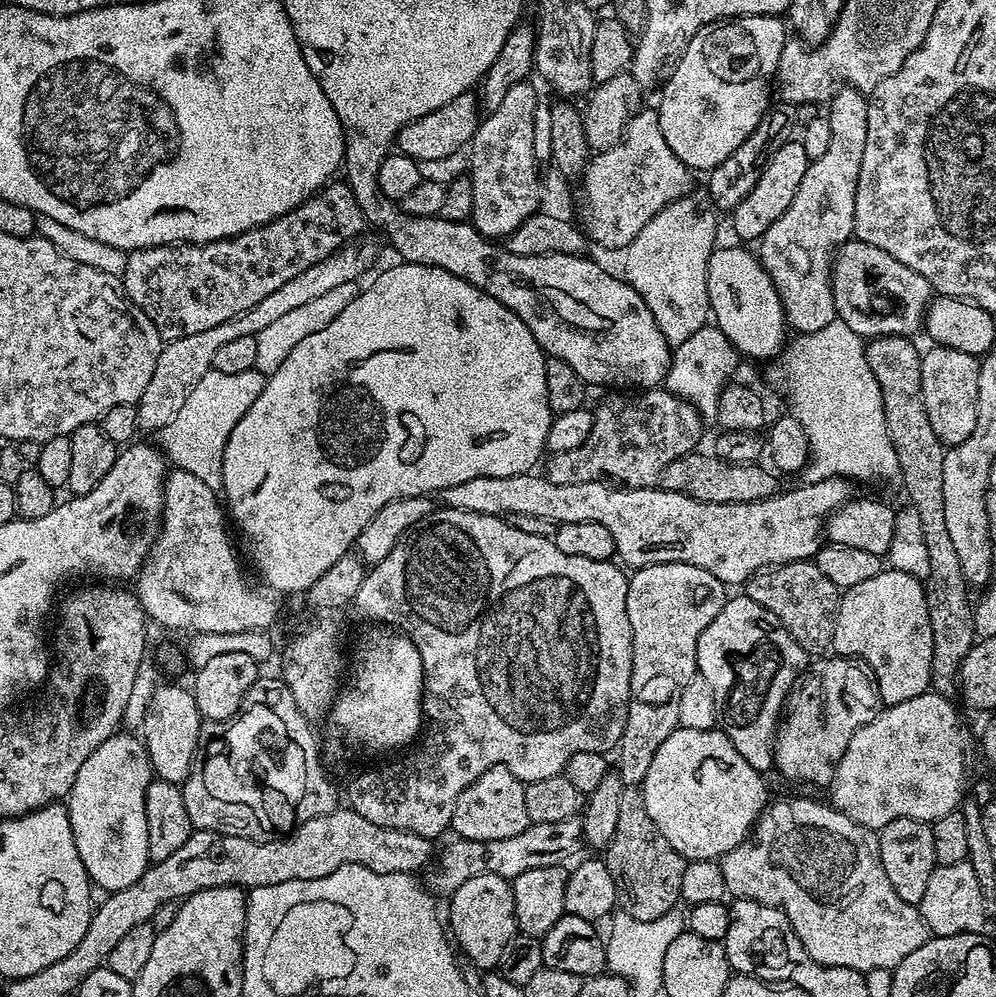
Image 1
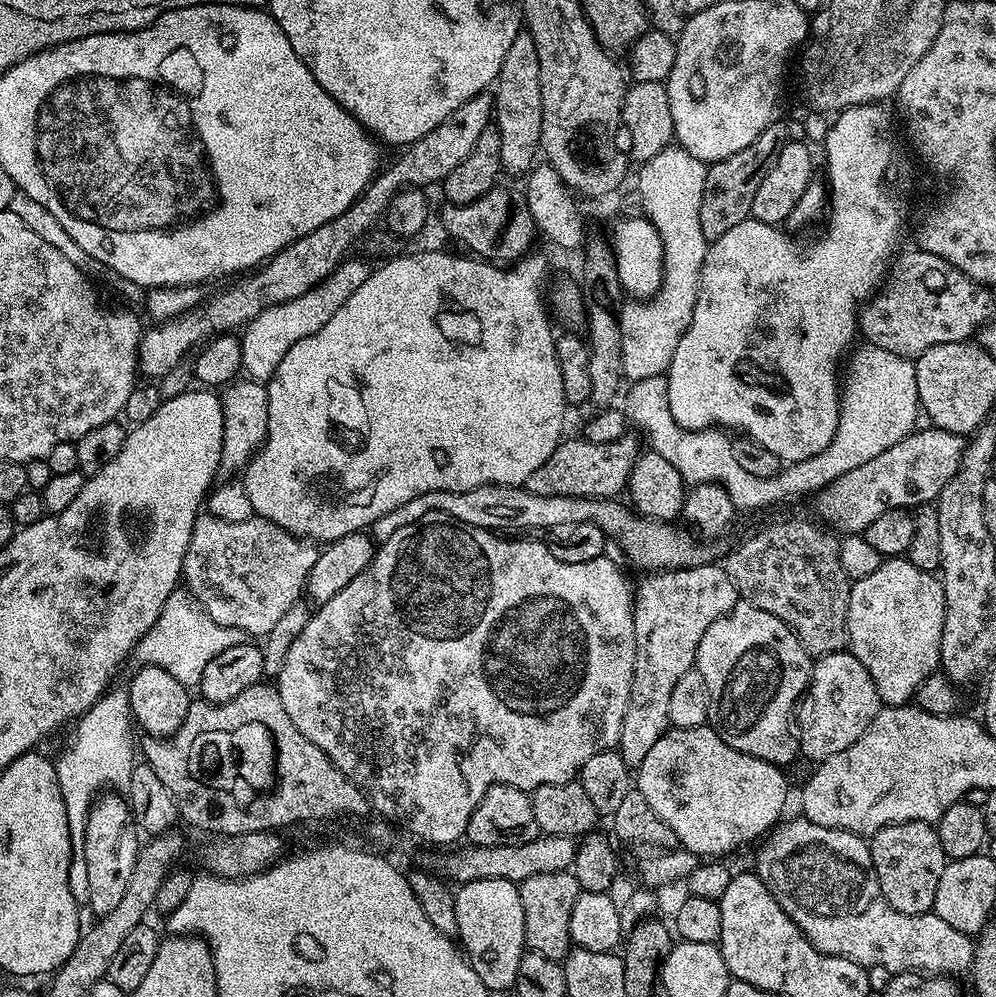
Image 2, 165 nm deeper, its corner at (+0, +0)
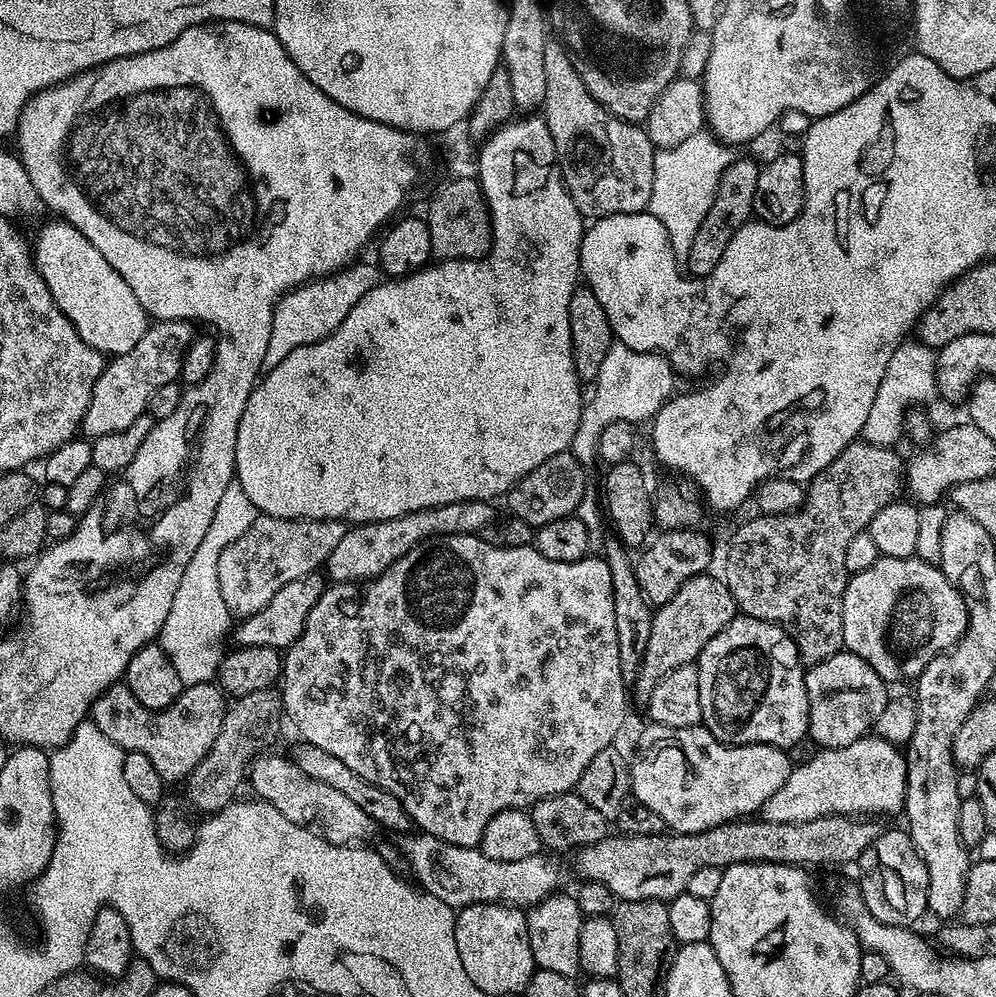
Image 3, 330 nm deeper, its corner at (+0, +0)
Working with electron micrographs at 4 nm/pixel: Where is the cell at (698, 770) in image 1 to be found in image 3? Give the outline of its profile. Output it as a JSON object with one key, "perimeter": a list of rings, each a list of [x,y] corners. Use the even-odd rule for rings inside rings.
{"perimeter":[[[649,723],[647,727],[648,729],[644,732],[644,741],[641,742],[640,749],[636,752],[636,757],[633,755],[630,760],[630,767],[632,769],[631,795],[634,797],[634,800],[636,796],[637,802],[642,807],[649,808],[647,811],[651,815],[659,816],[661,825],[673,833],[685,832],[686,834],[694,834],[695,832],[705,832],[714,826],[731,824],[734,820],[748,818],[753,814],[759,813],[767,800],[774,798],[774,794],[778,794],[778,790],[786,782],[786,778],[792,773],[794,767],[793,761],[788,761],[789,753],[783,748],[775,748],[769,744],[724,744],[718,738],[714,738],[714,734],[710,729],[703,726],[675,728],[674,726]]]}

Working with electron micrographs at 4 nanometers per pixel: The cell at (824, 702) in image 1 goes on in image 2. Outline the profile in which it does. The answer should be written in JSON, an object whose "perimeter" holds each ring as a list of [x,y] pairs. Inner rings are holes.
{"perimeter":[[[851,651],[831,652],[829,656],[821,656],[813,663],[812,675],[808,678],[808,687],[798,705],[798,731],[800,734],[800,750],[803,759],[819,762],[829,760],[834,754],[842,754],[846,746],[858,742],[858,738],[874,722],[881,710],[878,690],[862,662],[853,656]]]}

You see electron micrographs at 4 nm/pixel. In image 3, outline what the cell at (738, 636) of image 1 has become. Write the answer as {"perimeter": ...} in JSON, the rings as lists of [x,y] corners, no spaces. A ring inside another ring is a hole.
{"perimeter":[[[737,614],[721,632],[714,634],[714,638],[710,638],[710,642],[706,642],[702,654],[694,663],[698,670],[698,694],[702,694],[702,714],[704,715],[702,724],[703,727],[711,730],[714,738],[718,738],[724,744],[769,744],[775,748],[792,750],[800,739],[808,736],[808,691],[804,681],[806,668],[801,661],[799,650],[796,649],[796,643],[777,624],[771,624],[753,616]]]}

